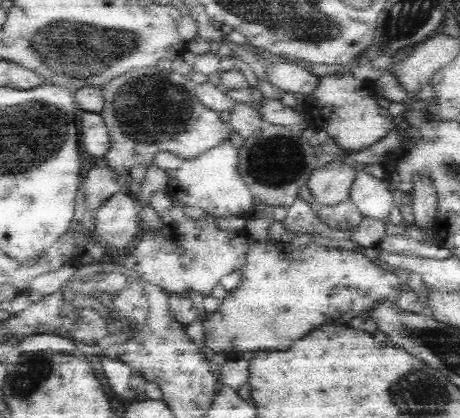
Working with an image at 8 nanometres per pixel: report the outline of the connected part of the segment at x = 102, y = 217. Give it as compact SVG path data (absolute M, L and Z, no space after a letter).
M126 190L111 196L93 216L98 232L96 241L110 252L123 253L138 238L140 206Z

